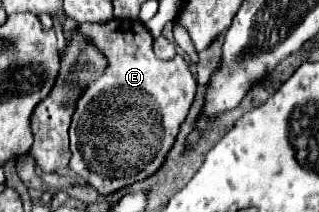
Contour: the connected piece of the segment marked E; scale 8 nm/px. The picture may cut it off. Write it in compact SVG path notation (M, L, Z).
M140 21L82 23L78 31L106 57L108 67L100 79L86 85L76 103L70 123L70 169L90 181L100 195L110 195L164 165L194 101L196 81L180 55L170 61L154 55L152 35Z

